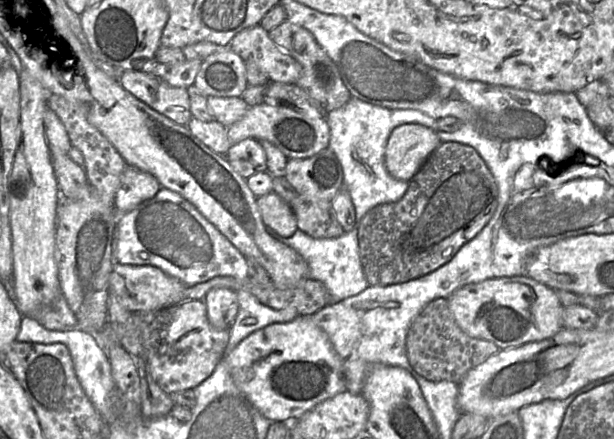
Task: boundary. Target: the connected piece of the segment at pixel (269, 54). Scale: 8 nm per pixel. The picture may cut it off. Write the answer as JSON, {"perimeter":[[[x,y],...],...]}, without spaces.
{"perimeter":[[[261,25],[242,30],[234,36],[228,48],[244,62],[253,62],[269,76],[269,82],[295,84],[302,67],[281,50]]]}

